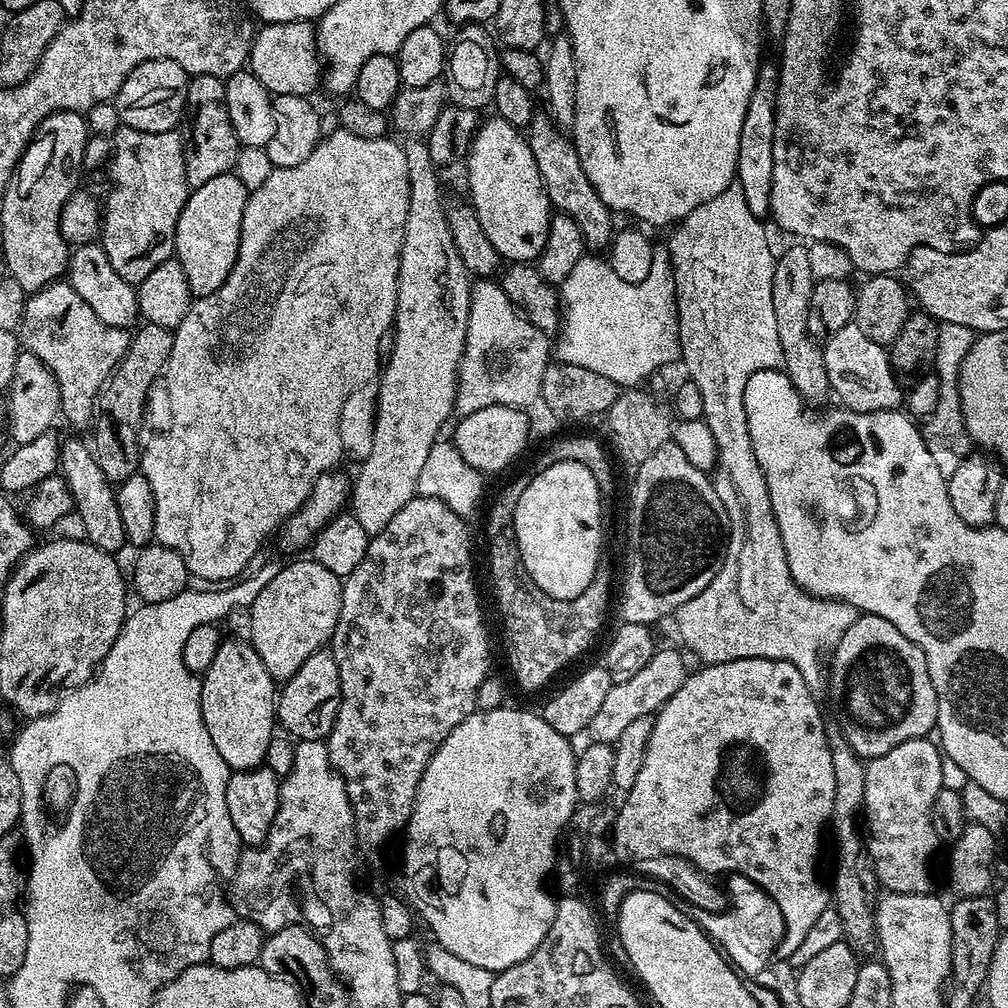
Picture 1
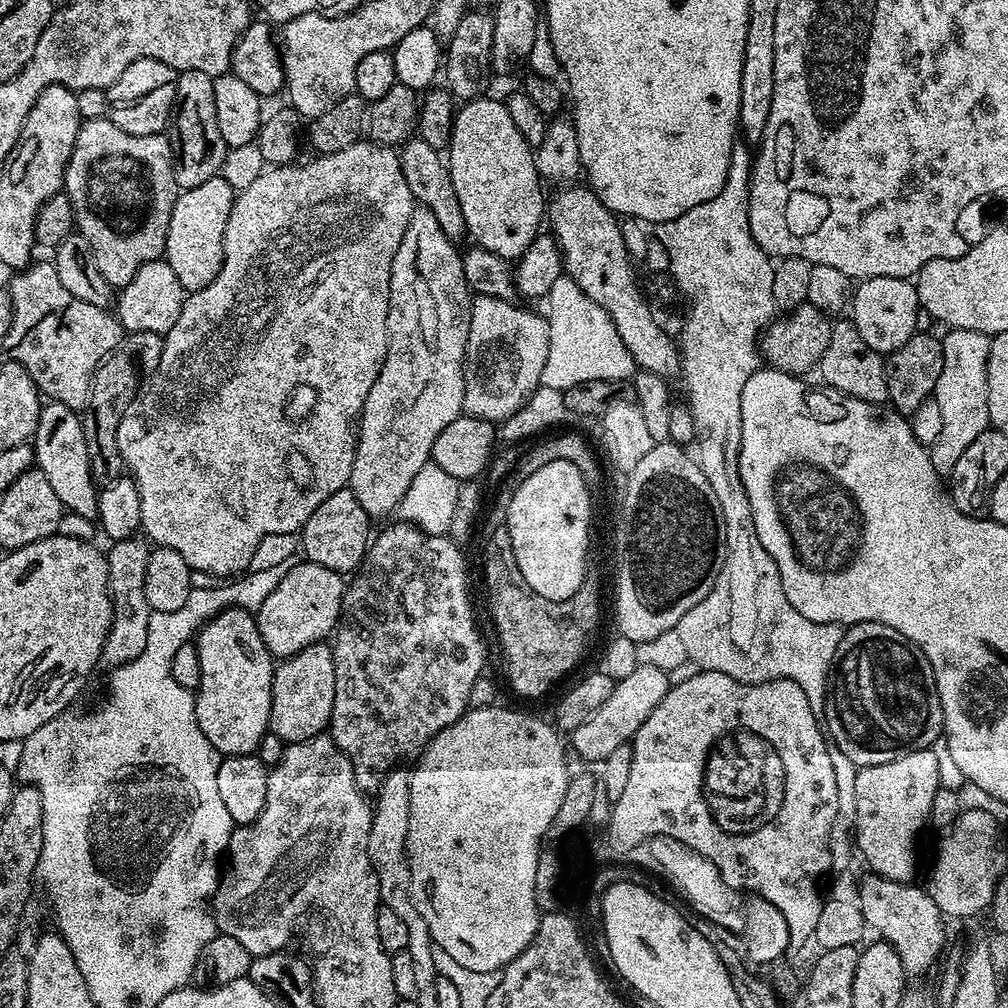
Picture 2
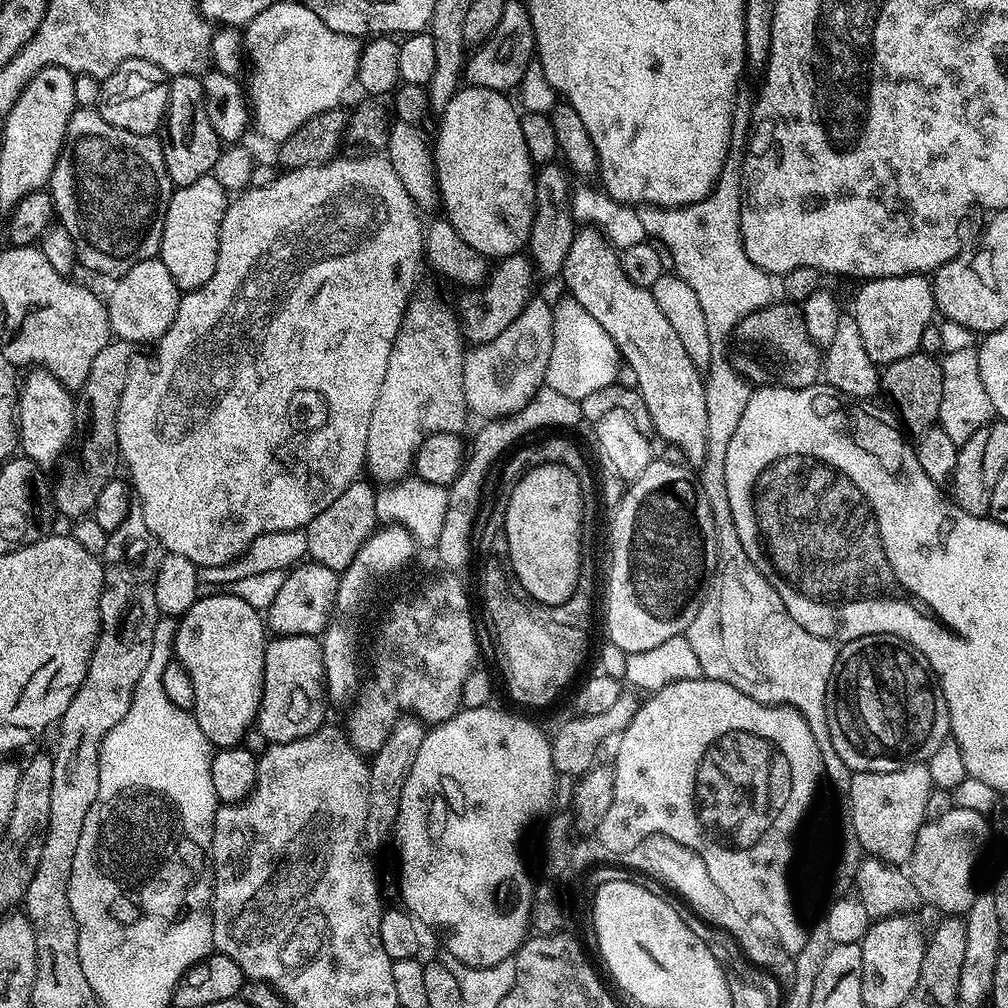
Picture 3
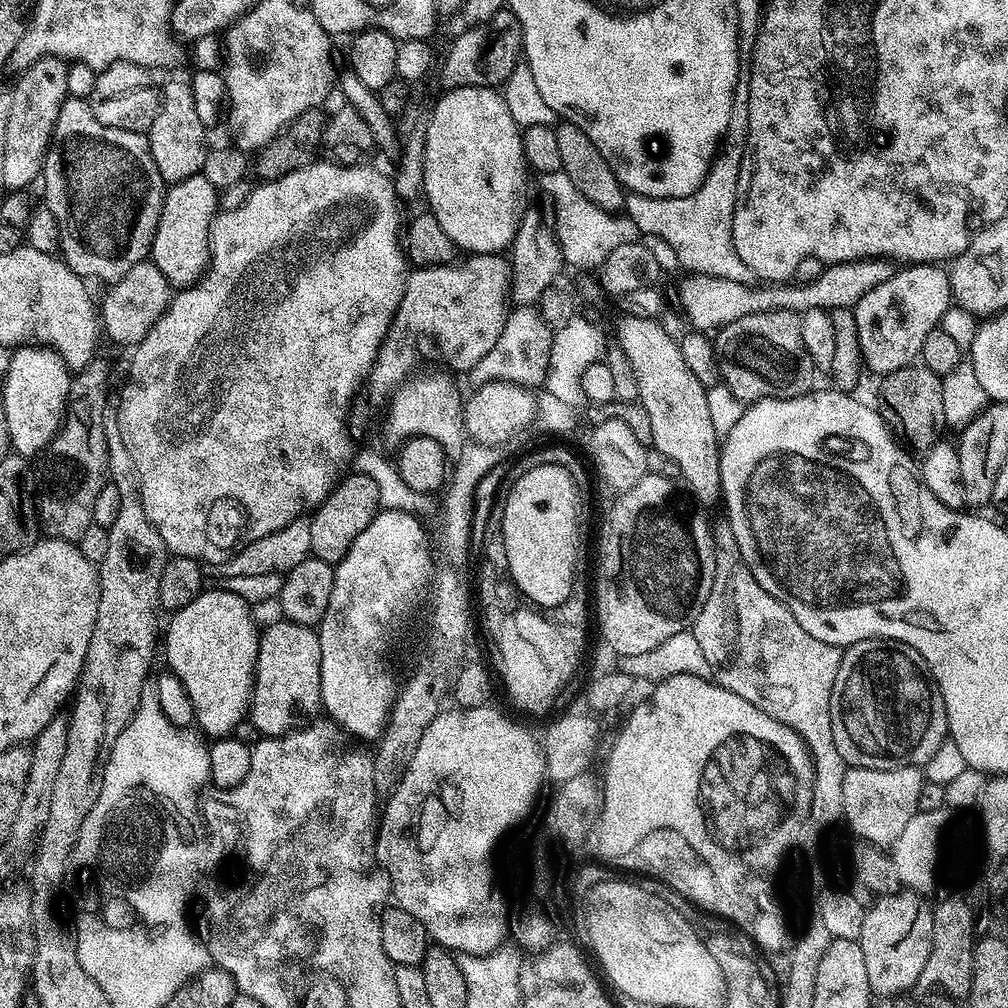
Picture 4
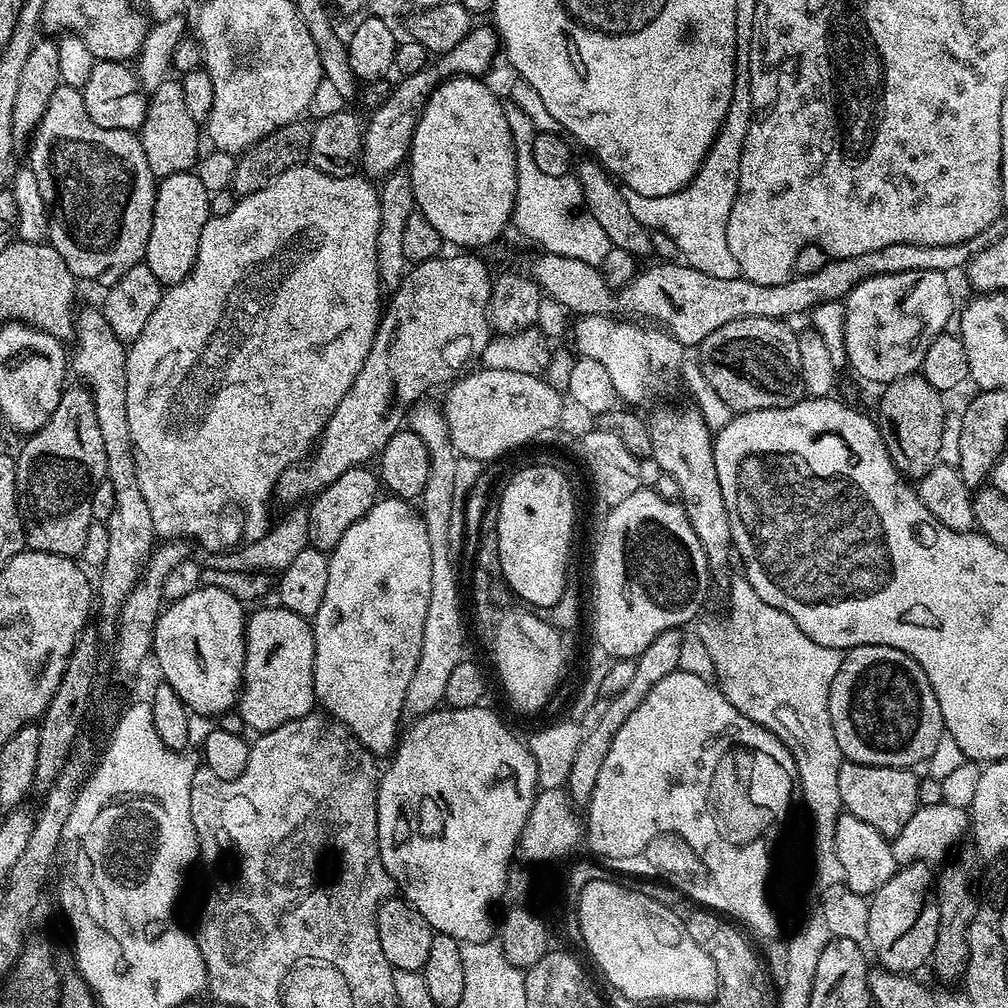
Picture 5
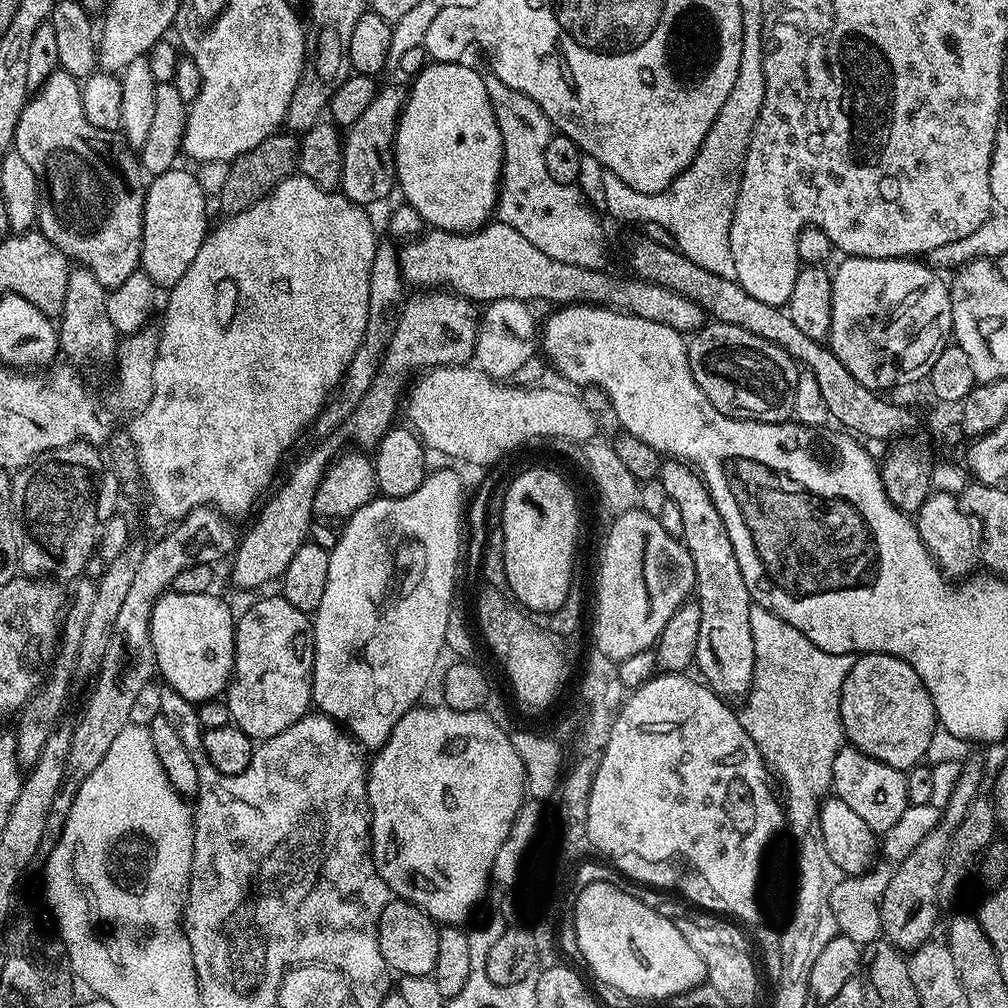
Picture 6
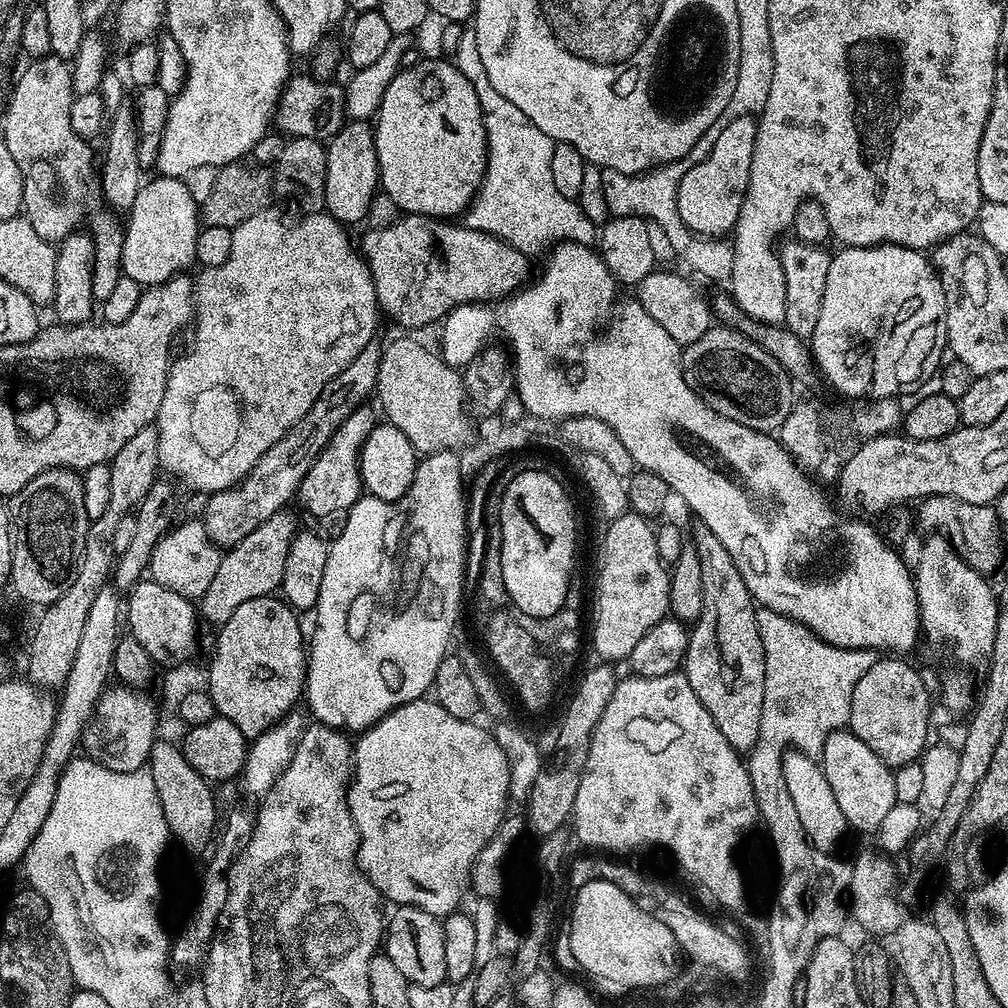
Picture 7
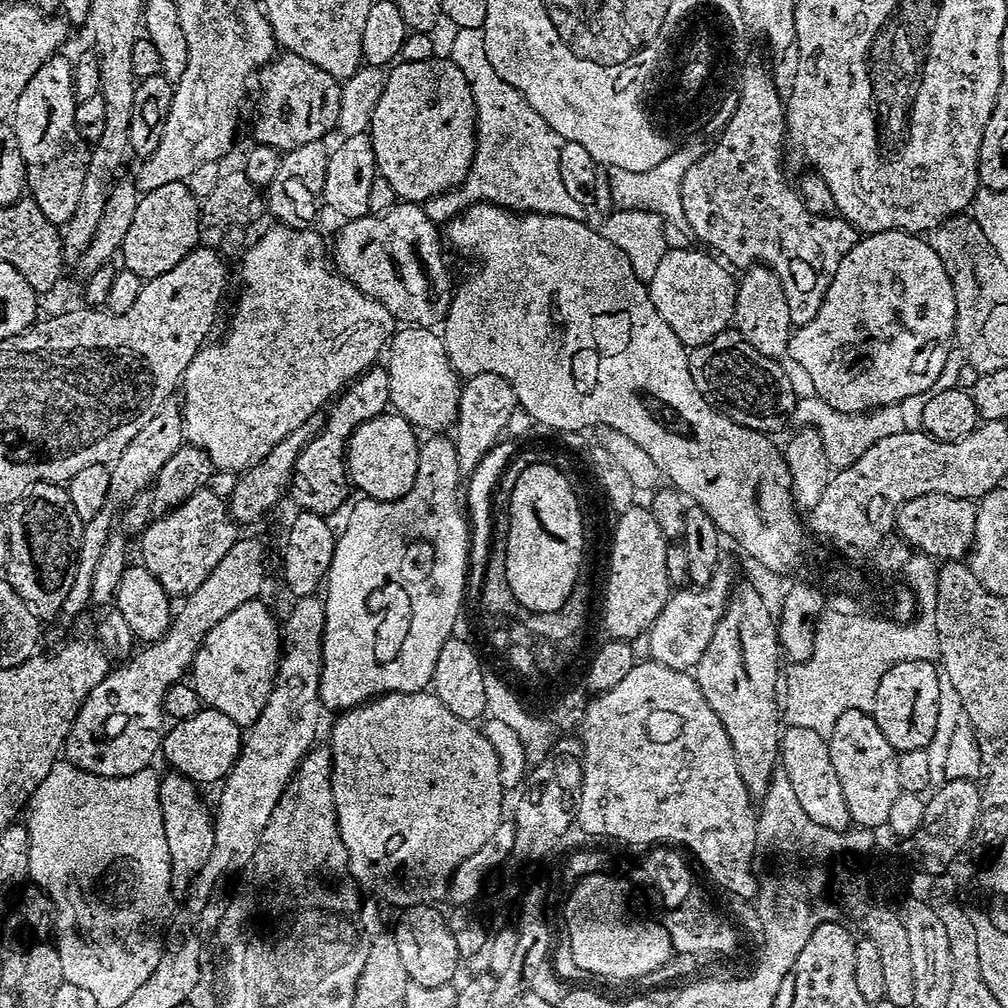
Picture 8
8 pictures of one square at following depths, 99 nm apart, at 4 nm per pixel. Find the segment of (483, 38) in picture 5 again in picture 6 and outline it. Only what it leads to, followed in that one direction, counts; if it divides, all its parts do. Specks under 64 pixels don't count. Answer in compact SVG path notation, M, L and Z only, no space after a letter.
M388 84L377 91L376 96L362 110L358 122L347 125L342 136L344 153L342 154L342 174L339 191L348 200L361 206L376 204L387 198L397 187L396 182L396 124L400 120L400 111L404 109L405 89L396 84Z

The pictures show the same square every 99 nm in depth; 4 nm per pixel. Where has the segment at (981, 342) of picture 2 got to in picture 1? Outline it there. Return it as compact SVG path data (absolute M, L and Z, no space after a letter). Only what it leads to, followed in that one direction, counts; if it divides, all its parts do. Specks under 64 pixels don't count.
M946 322L940 324L938 330L938 354L934 365L935 375L940 378L940 393L938 394L938 406L934 406L934 410L923 421L922 431L924 441L926 442L926 450L930 450L930 454L934 457L934 463L938 465L938 470L942 470L942 474L947 478L954 474L954 470L958 470L958 466L962 466L962 462L968 456L973 455L974 445L972 439L968 436L966 430L966 422L962 414L962 402L960 401L960 367L966 358L966 354L972 349L972 344L977 338L977 333L972 331L970 326L958 326L958 322Z

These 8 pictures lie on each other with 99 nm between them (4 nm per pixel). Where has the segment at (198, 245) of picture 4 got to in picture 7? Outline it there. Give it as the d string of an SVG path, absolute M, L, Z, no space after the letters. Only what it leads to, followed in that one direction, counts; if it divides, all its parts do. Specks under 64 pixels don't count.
M157 175L156 180L141 183L138 198L134 198L134 206L127 209L126 227L124 229L124 249L122 250L123 275L134 278L141 286L161 284L170 278L181 275L192 264L196 256L196 243L200 240L202 229L202 212L190 198L190 190L186 190L183 179L175 176Z

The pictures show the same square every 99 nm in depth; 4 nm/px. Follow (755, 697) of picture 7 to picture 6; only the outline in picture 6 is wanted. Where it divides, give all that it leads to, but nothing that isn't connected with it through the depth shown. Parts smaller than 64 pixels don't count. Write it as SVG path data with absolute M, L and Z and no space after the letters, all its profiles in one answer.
M675 458L661 463L658 484L664 487L663 495L678 504L679 513L682 514L683 542L690 550L690 558L694 558L694 570L696 571L694 596L702 610L702 630L698 630L695 667L697 669L700 667L701 674L699 673L699 675L702 677L703 683L707 684L717 696L721 698L747 697L748 691L752 688L752 671L756 661L754 638L750 630L750 610L754 607L754 601L748 592L746 578L742 578L738 558L734 558L734 546L730 542L726 522L722 522L722 514L718 514L708 493L708 487L704 484L704 479L691 464Z

